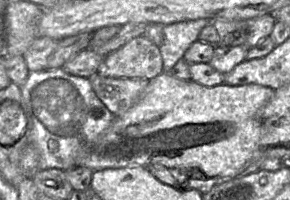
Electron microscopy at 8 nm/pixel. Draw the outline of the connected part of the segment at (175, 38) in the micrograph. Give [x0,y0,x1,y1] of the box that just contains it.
[159,18,211,73]

